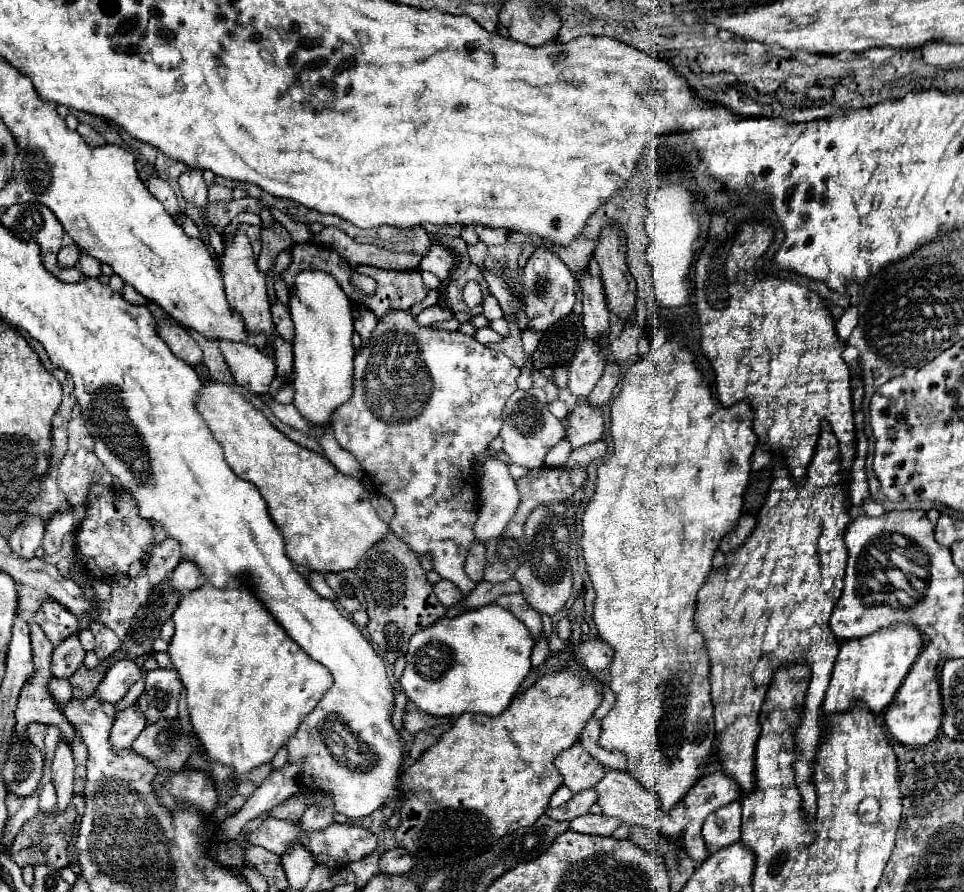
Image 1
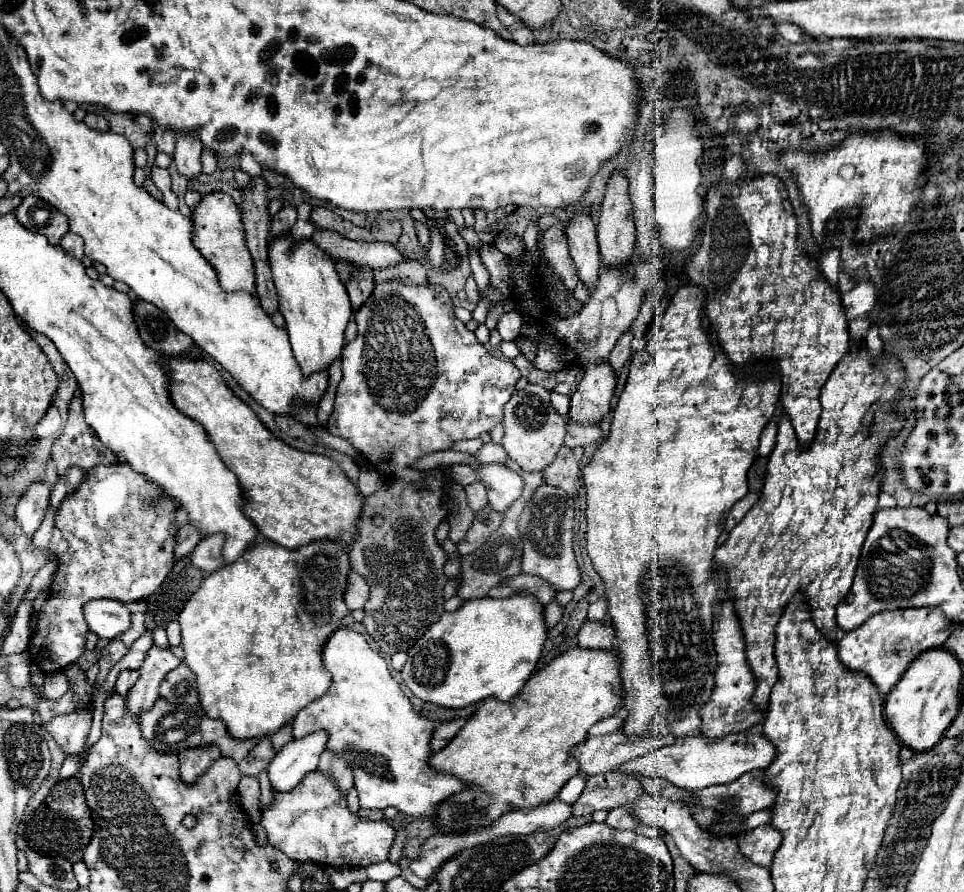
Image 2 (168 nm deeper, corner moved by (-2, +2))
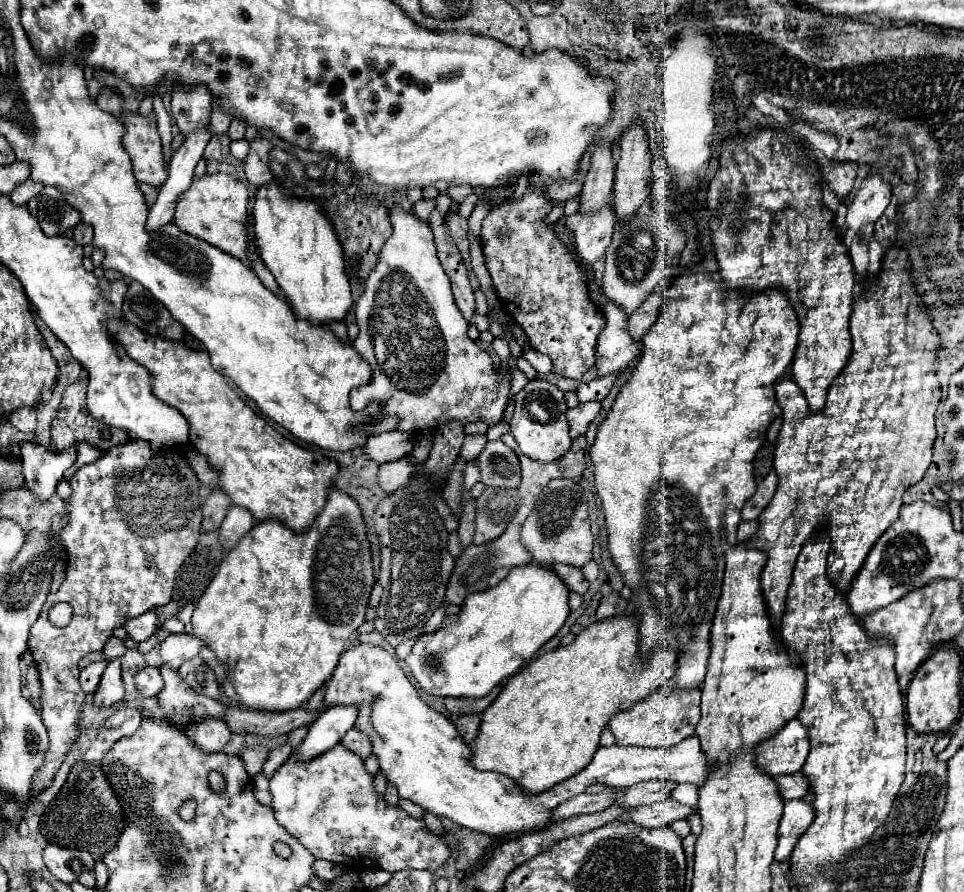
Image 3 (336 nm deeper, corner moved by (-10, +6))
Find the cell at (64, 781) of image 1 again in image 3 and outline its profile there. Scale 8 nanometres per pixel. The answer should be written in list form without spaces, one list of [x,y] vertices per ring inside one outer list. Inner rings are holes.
[[[119,659],[111,661],[101,677],[101,683],[93,695],[93,707],[103,709],[103,707],[111,707],[117,701],[121,701],[125,695],[123,689],[123,681],[121,681],[121,663]]]

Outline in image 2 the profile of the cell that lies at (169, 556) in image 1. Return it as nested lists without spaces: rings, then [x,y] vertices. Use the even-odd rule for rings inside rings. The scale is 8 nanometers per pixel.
[[[187,523],[187,525],[183,525],[181,529],[179,529],[179,533],[177,533],[177,547],[175,547],[175,557],[179,559],[179,557],[185,557],[185,555],[189,555],[193,549],[195,549],[195,545],[201,541],[201,533],[199,533],[199,529],[193,525],[193,523]]]

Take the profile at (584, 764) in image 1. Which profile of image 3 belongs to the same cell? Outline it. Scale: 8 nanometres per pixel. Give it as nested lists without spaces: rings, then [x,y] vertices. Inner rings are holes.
[[[665,685],[651,693],[647,699],[635,703],[629,711],[617,713],[609,721],[609,729],[615,737],[615,745],[641,745],[641,747],[671,747],[679,741],[687,739],[695,733],[695,727],[699,723],[699,699],[701,691],[695,689],[673,689],[671,685]]]

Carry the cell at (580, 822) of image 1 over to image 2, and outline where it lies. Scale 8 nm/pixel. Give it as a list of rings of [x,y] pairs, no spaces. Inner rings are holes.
[[[621,807],[615,811],[609,811],[609,817],[605,823],[613,829],[635,829],[641,825],[641,821],[635,815],[629,815],[629,811]]]

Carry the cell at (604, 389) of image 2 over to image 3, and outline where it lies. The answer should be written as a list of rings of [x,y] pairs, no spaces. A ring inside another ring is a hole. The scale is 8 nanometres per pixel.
[[[613,303],[605,305],[603,315],[607,325],[597,339],[595,353],[595,367],[599,377],[623,373],[639,355],[639,343],[633,341],[627,333],[627,315]]]

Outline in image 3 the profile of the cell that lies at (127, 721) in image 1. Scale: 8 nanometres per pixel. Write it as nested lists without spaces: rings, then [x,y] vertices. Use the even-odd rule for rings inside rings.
[[[169,635],[159,643],[159,653],[163,659],[165,667],[171,669],[179,669],[181,663],[185,663],[187,659],[195,657],[199,653],[199,649],[203,647],[203,641],[193,637],[193,635]]]

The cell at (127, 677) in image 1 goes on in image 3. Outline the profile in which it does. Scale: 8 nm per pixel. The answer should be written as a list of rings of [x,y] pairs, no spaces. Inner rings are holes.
[[[143,667],[135,673],[135,687],[141,697],[155,697],[163,689],[163,679],[159,675],[159,669],[155,667]]]

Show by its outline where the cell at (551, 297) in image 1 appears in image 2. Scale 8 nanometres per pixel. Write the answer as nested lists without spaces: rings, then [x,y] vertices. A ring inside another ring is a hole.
[[[549,227],[545,231],[545,235],[541,239],[541,253],[553,265],[555,273],[563,279],[565,287],[569,291],[573,291],[575,285],[579,283],[579,277],[577,277],[575,263],[573,263],[573,259],[569,255],[569,247],[567,247],[567,239],[565,239],[563,227]]]

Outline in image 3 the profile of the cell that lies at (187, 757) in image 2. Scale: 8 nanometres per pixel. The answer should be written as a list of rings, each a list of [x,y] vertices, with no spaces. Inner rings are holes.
[[[203,719],[201,723],[193,723],[187,729],[187,737],[205,753],[223,751],[231,739],[231,731],[225,721],[219,719]]]

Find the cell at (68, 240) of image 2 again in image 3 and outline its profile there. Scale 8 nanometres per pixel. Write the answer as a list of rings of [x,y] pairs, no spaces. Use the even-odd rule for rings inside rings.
[[[79,223],[79,225],[73,229],[73,239],[75,239],[79,245],[89,245],[91,239],[93,239],[93,227],[87,225],[87,223]]]

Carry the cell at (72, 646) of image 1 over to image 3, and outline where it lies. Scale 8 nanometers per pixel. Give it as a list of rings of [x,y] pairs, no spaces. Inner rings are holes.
[[[111,637],[111,639],[107,641],[107,645],[103,647],[103,655],[105,655],[107,661],[121,657],[125,651],[127,651],[127,647],[123,645],[123,641],[121,641],[121,639],[115,639],[115,637]]]

